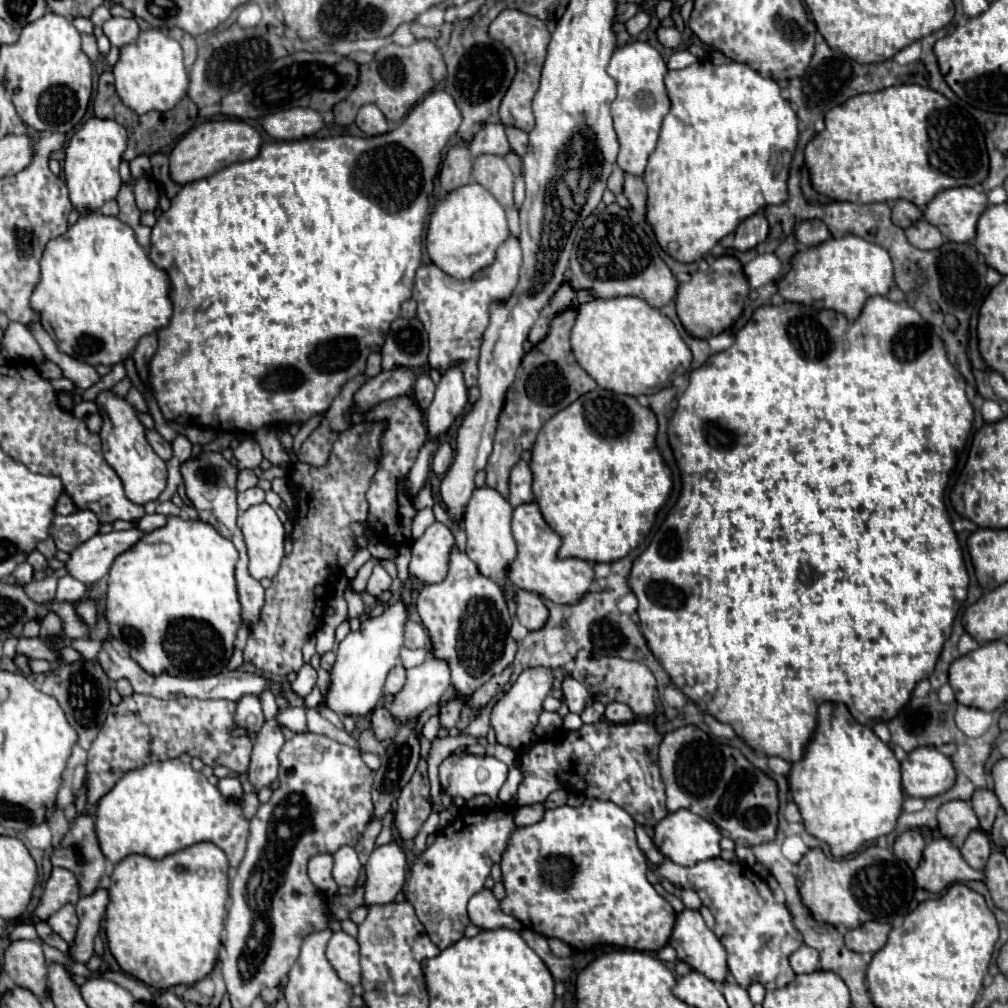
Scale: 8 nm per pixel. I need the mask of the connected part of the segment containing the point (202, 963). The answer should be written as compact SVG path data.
M199 842L161 860L147 856L127 856L121 860L111 878L111 902L105 916L105 932L111 954L125 974L153 986L155 990L169 990L177 984L195 984L207 978L217 964L217 950L221 946L223 922L229 904L229 862L221 848L211 842Z

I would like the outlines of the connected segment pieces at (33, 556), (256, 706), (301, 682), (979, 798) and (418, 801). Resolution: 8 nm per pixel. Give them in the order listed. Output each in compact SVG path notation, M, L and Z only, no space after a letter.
M33 550L33 552L27 556L27 562L29 562L37 572L47 570L47 560L45 560L45 556L43 556L41 552L37 552L37 550Z
M243 696L237 702L237 712L235 712L235 722L237 726L243 726L251 732L259 732L261 724L265 724L265 716L261 710L261 702L255 696Z
M305 662L303 668L299 670L297 680L293 682L291 690L293 690L295 694L299 694L299 696L307 696L307 694L313 690L315 682L317 682L317 670L315 670L309 662Z
M985 788L977 790L977 792L973 794L973 798L971 798L971 806L973 806L973 810L975 810L977 818L979 818L981 830L989 834L991 828L993 828L995 816L997 816L997 812L999 812L999 808L1001 808L995 792L985 790Z
M423 758L419 760L413 778L401 788L397 802L399 806L395 810L395 826L399 830L399 836L403 840L413 840L413 836L421 830L431 814L427 762Z

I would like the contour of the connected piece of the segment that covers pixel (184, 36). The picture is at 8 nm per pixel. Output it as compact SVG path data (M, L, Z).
M171 28L169 30L169 36L175 38L181 46L183 46L183 52L185 52L185 68L191 70L195 58L197 58L197 44L195 44L195 38L187 32L183 32L181 28Z

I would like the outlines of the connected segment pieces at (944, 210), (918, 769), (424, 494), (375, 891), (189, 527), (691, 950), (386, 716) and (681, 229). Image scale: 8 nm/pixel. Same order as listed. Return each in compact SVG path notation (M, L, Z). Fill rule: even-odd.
M961 186L939 192L925 208L923 216L937 226L951 242L971 242L977 232L977 220L987 208L987 194Z
M921 746L909 752L901 762L901 774L905 794L913 798L931 798L947 792L955 784L951 758L931 746Z
M425 484L425 486L423 486L423 490L419 492L419 496L413 500L413 506L415 506L417 510L423 510L425 506L433 506L433 498L431 498L431 486L429 486L429 484Z
M391 840L389 844L377 846L367 860L365 872L365 904L393 902L407 878L407 852L401 842Z
M169 516L163 528L145 534L113 562L105 600L105 616L113 640L153 676L167 672L183 678L205 678L225 672L241 624L241 604L235 584L237 558L233 542L223 538L211 524Z
M685 908L677 914L669 944L675 948L679 960L687 962L697 972L703 972L713 982L725 982L729 972L725 948L697 910Z
M379 706L371 712L371 730L377 740L387 740L397 734L399 724L395 716L387 710L387 706Z
M699 60L699 62L695 62L695 64L691 64L683 70L667 72L665 86L667 86L667 92L669 92L669 98L671 98L671 110L663 120L657 148L649 156L647 170L645 170L645 176L643 176L643 180L647 184L647 190L649 190L647 220L653 226L653 232L659 240L659 246L667 254L671 254L679 262L695 262L695 260L703 258L723 236L733 234L739 222L757 214L765 206L783 204L787 200L787 180L789 180L789 168L791 168L793 152L795 152L797 140L799 140L799 130L797 130L799 122L797 122L797 114L791 108L791 104L781 96L781 88L777 86L777 82L761 76L757 70L753 70L753 68L749 68L747 64L741 64L741 62L729 62L729 64L715 66L711 60Z

